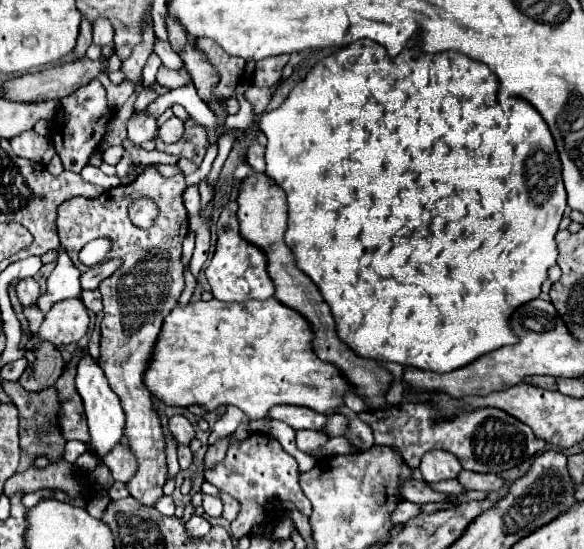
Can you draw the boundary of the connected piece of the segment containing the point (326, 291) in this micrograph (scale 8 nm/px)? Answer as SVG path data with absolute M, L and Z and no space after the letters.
M412 38L410 46L396 58L390 58L386 48L374 40L356 40L324 60L300 80L282 106L264 112L260 118L246 106L242 92L234 96L240 102L240 112L226 116L222 128L246 130L258 122L267 136L265 152L266 170L274 182L286 192L288 202L288 228L284 240L296 258L296 268L302 270L318 286L320 294L328 302L338 336L360 356L378 358L386 362L398 362L402 366L414 366L430 372L456 370L480 354L488 354L500 346L516 342L516 336L508 330L508 314L516 306L540 296L540 286L546 280L546 270L556 264L558 250L554 236L566 210L566 190L562 182L562 164L554 138L540 118L540 112L524 98L508 96L500 98L500 84L490 68L478 60L470 60L458 52L426 54L420 46L420 38Z

